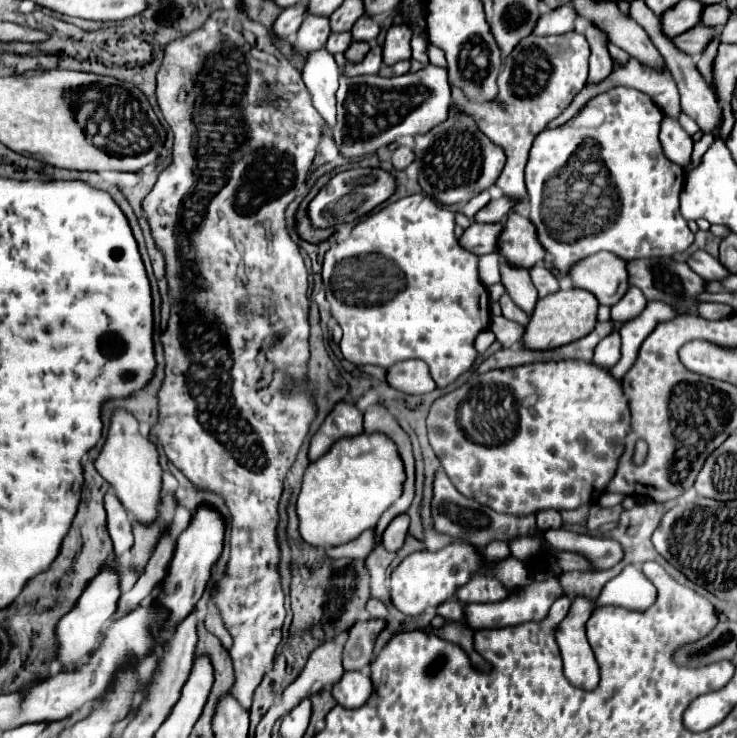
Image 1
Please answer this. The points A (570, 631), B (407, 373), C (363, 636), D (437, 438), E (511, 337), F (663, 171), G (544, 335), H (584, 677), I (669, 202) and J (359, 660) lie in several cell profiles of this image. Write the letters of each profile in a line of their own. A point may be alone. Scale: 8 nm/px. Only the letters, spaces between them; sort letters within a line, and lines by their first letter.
A H
B
C J
D
E
F I
G

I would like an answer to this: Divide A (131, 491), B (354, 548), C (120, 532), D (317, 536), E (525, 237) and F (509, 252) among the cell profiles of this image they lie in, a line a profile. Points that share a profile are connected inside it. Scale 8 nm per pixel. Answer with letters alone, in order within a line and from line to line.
A
B
C
D
E F

